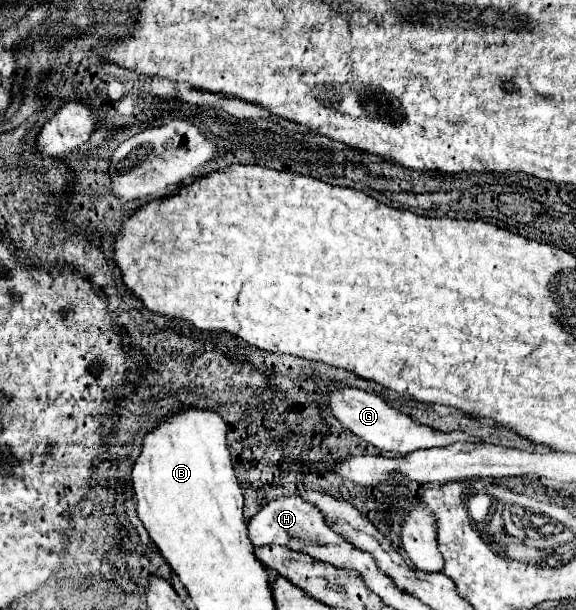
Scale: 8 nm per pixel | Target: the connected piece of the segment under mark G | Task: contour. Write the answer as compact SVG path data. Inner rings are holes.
M340 382L330 384L330 392L328 392L328 406L332 410L332 414L336 416L336 420L350 432L354 432L358 438L374 444L380 450L388 450L388 452L398 452L398 454L408 454L414 450L422 450L422 448L436 448L436 446L448 446L456 440L460 442L480 442L464 432L436 432L428 426L422 426L418 422L414 422L410 416L400 414L398 410L394 410L392 406L388 406L380 396L376 394L368 394L364 390L352 388L352 386L344 386Z

